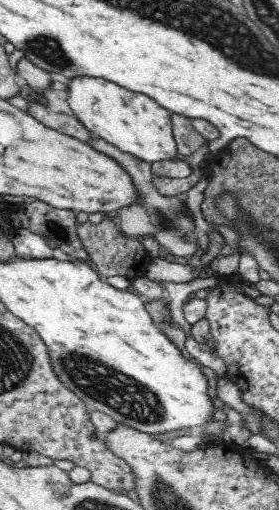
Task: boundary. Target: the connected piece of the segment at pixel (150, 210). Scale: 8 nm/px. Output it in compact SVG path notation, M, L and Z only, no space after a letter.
M93 138L91 144L97 152L111 158L125 171L125 174L129 175L131 184L135 186L134 202L149 214L149 222L153 225L155 234L152 234L151 237L158 241L163 248L169 249L175 256L183 258L183 256L195 254L199 250L199 238L195 223L193 223L193 216L187 210L187 193L175 195L172 198L161 194L153 183L152 172L150 171L151 163L143 162L131 154L121 152L116 146L99 138Z

